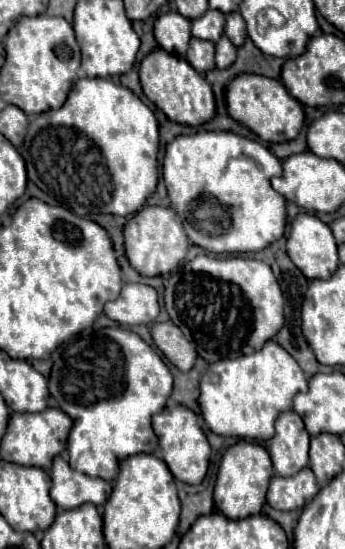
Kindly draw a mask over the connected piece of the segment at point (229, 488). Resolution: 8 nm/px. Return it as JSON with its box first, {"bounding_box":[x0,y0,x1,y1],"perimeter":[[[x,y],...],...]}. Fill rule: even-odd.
{"bounding_box":[214,440,274,520],"perimeter":[[[240,440],[238,444],[230,446],[222,456],[216,486],[214,486],[216,510],[232,520],[258,514],[262,510],[262,504],[266,502],[266,490],[272,476],[274,476],[272,460],[264,446],[246,440]]]}

